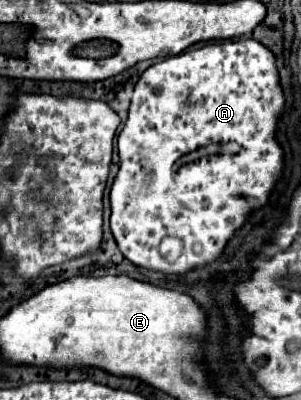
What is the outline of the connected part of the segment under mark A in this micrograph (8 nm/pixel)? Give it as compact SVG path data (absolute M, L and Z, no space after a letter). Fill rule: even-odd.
M255 39L207 43L151 65L135 85L129 119L117 137L119 171L111 185L111 231L121 253L137 267L163 273L187 273L215 261L247 215L267 203L281 175L283 151L275 139L275 125L283 105L275 57ZM229 141L239 143L241 151L183 163L183 157L199 147ZM167 235L183 241L183 253L173 263L159 253L159 243Z

